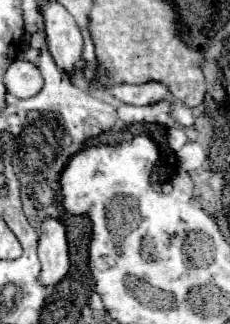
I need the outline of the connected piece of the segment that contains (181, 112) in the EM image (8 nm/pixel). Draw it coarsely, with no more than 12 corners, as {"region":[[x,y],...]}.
{"region":[[174,101],[174,113],[178,125],[186,129],[196,127],[192,109]]}

